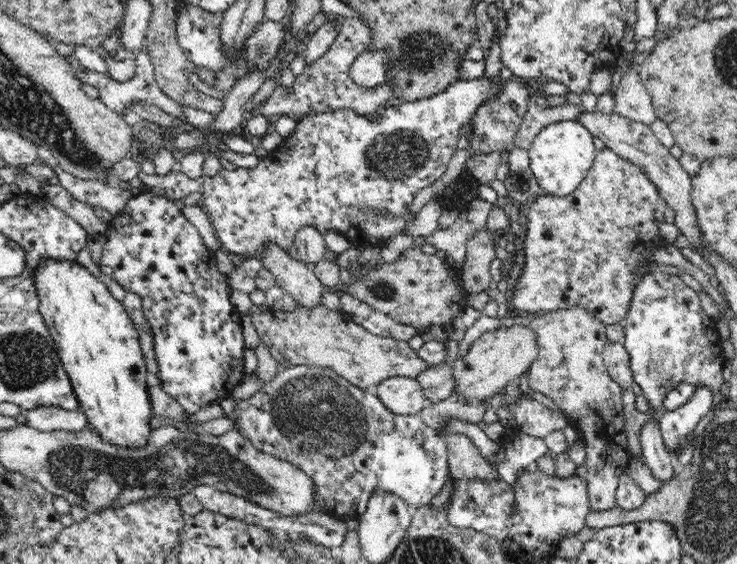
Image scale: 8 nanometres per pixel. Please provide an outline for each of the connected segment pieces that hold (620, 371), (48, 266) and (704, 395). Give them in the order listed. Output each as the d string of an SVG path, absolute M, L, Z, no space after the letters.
M609 341L604 344L603 359L614 382L620 385L620 388L628 390L632 388L633 372L630 364L630 357L625 346L621 343L611 343Z
M42 258L42 260L38 262L34 281L36 281L38 301L40 301L40 316L44 317L44 323L46 323L48 331L50 331L50 335L52 335L52 339L54 339L54 346L58 351L66 374L69 376L79 402L79 408L88 419L88 427L104 442L119 446L120 448L142 448L142 446L146 446L146 442L148 442L148 438L150 438L150 434L152 434L153 430L150 427L150 418L153 417L152 405L150 405L150 395L148 395L148 385L146 384L146 374L148 374L148 370L146 369L146 362L140 349L138 330L136 330L134 323L132 323L132 320L128 317L129 313L124 309L124 305L112 296L108 287L94 277L94 275L88 271L87 267L79 265L77 262L68 262L67 260L58 260L57 258Z
M694 386L694 394L686 404L672 412L664 411L658 418L661 437L669 453L678 450L682 446L680 442L684 442L696 424L710 412L712 395L713 392L707 386Z

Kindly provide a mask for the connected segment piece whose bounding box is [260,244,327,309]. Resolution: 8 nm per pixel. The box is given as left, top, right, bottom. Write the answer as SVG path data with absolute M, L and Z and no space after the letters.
M266 244L260 260L263 266L276 278L275 284L284 287L284 290L296 300L296 303L310 309L321 305L323 291L326 291L327 288L315 276L312 267L302 263L298 259L290 257L288 251L277 244Z

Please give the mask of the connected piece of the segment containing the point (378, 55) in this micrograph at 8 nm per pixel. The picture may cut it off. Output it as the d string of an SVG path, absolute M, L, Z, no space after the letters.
M386 50L365 51L352 63L349 76L357 86L374 90L387 82L387 64L390 58Z

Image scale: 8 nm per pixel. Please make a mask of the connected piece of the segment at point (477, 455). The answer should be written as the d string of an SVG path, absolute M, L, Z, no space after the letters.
M447 434L446 448L448 449L449 472L453 479L481 478L486 483L492 483L501 478L496 467L466 435Z

